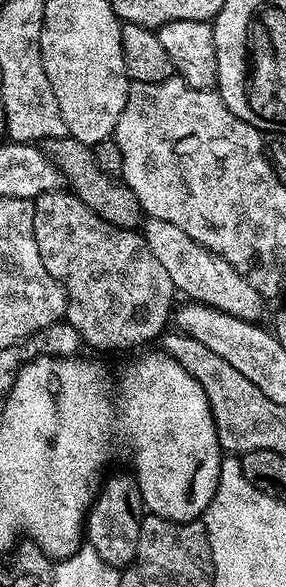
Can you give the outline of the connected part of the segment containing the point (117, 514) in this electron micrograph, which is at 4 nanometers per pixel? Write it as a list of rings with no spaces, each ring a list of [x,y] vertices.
[[[131,472],[116,473],[107,478],[100,486],[91,509],[88,511],[86,522],[86,537],[90,548],[98,551],[98,559],[102,559],[110,567],[123,570],[131,566],[136,559],[138,535],[140,534],[141,510],[144,500],[135,476]]]

